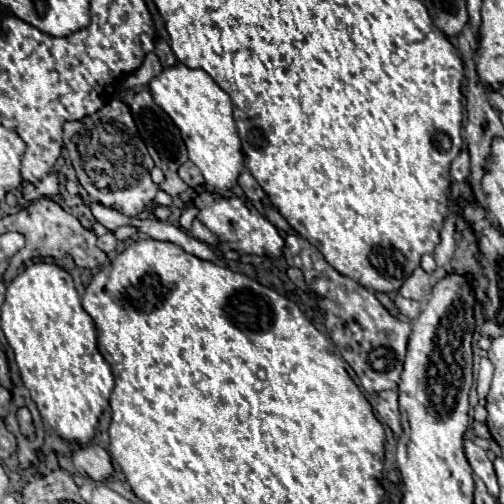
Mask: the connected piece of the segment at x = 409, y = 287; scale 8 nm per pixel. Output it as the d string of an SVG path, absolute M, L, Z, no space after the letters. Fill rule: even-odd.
M416 268L406 280L404 284L400 286L398 294L402 294L404 298L410 298L410 300L422 300L430 294L430 288L432 288L432 276L426 274L422 268Z

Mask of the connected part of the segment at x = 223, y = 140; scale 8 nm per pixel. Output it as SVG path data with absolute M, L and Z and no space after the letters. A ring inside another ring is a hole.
M184 64L164 68L164 72L150 82L150 92L154 96L154 102L178 126L188 150L188 158L200 168L206 186L218 192L232 190L246 166L232 116L230 96L204 70L192 70Z

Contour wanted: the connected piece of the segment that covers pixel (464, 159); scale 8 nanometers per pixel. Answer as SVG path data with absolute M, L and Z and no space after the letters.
M462 150L458 154L458 158L452 162L450 166L450 182L456 184L456 182L462 182L466 176L470 174L470 158L468 158L468 152Z

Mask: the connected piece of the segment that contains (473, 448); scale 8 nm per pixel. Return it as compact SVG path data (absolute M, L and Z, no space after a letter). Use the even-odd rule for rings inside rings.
M464 440L464 450L466 450L466 458L474 470L476 476L480 476L488 488L488 492L492 496L498 496L498 482L496 482L496 472L494 472L494 466L492 462L488 460L486 456L486 450L480 448L478 444L470 442L470 440Z

